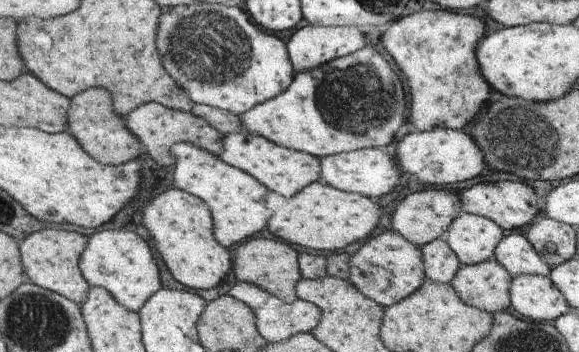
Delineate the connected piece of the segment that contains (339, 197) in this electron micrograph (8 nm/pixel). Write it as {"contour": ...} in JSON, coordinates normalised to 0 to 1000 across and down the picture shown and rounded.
{"contour":[[[558,514],[537,520],[501,563],[463,543],[456,571],[472,605],[461,645],[475,673],[544,713],[585,713],[613,685],[634,679],[661,611],[661,588],[637,560],[617,545],[594,545]]]}

